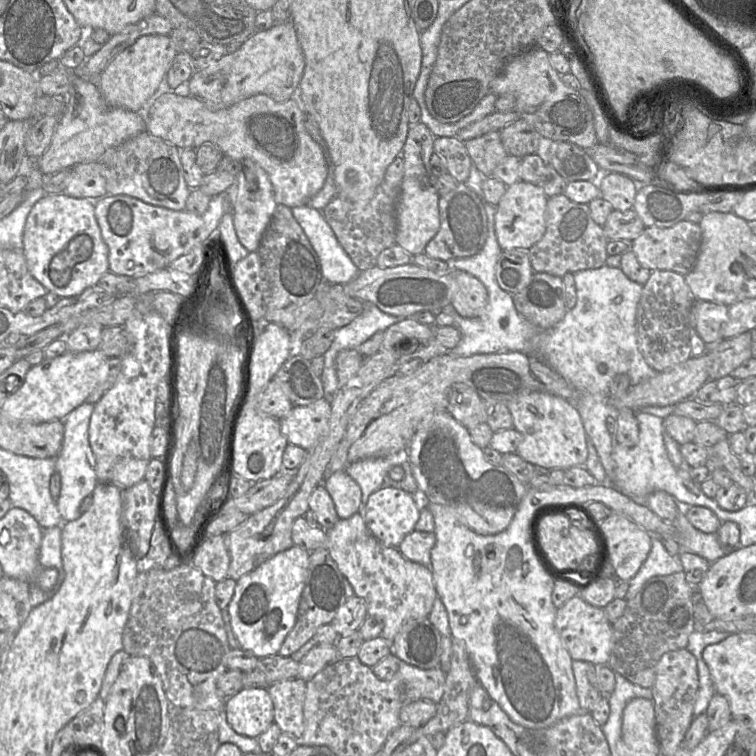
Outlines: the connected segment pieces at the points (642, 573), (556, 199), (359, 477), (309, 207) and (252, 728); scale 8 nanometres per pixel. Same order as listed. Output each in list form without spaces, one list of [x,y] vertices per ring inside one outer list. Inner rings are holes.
[[[652,536],[651,550],[637,574],[628,582],[629,588],[625,600],[629,601],[634,598],[650,578],[683,571],[679,557],[671,556],[660,539],[659,536]]]
[[[564,194],[548,197],[546,231],[528,252],[534,272],[544,272],[557,277],[581,270],[596,269],[606,265],[607,237],[601,226],[594,222],[588,204],[575,203]]]
[[[408,448],[385,457],[356,461],[345,469],[345,472],[358,483],[362,490],[362,501],[358,511],[362,517],[369,496],[384,485],[389,470],[406,461],[409,461]]]
[[[307,114],[305,116],[305,127],[311,137],[322,148],[327,164],[327,177],[323,187],[308,201],[307,205],[292,208],[292,214],[303,229],[313,249],[317,253],[323,279],[330,284],[346,284],[358,275],[359,270],[338,242],[333,230],[326,223],[322,213],[322,210],[334,197],[337,196],[337,185],[334,179],[334,166],[330,157],[328,146],[317,123],[313,120],[313,118],[307,116]]]
[[[243,688],[226,700],[230,726],[241,735],[258,738],[274,722],[274,706],[266,688]]]

